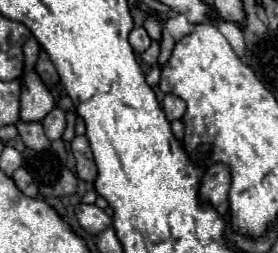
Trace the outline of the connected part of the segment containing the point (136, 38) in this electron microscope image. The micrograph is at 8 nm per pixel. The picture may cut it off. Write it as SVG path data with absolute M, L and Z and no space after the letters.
M134 27L132 29L132 33L130 33L130 45L134 47L134 51L140 55L142 51L146 51L148 47L150 47L150 37L148 37L148 33L146 33L146 29L144 27Z

